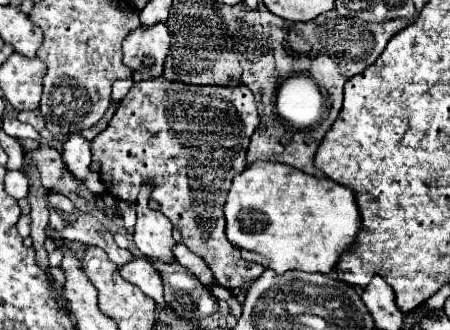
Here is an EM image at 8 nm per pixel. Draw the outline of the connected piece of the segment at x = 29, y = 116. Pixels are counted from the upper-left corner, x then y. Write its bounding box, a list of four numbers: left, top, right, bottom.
[17,109,45,131]

